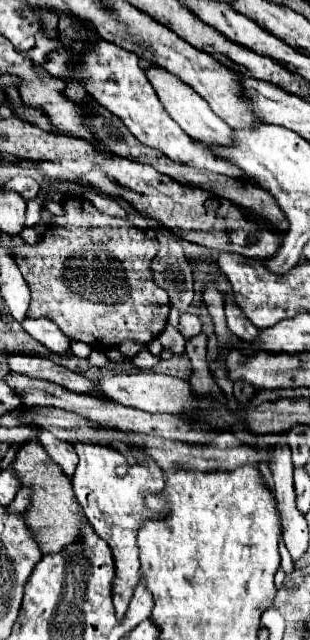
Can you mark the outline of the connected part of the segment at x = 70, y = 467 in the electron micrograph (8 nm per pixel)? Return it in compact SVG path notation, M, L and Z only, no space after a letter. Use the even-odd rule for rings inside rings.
M41 431L39 433L39 441L45 447L45 451L49 453L49 457L61 465L61 469L71 477L75 467L77 467L77 453L75 447L71 443L65 441L57 441L49 431Z

